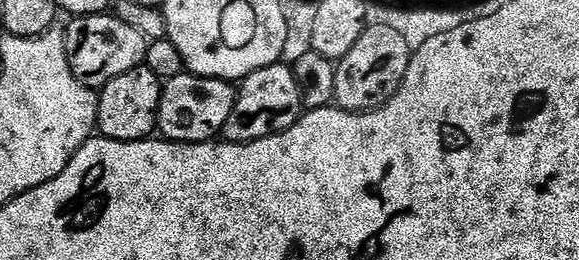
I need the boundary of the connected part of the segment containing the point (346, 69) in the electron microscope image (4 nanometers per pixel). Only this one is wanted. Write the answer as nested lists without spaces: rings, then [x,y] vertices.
[[[369,24],[364,34],[346,51],[341,61],[335,62],[334,101],[347,113],[366,113],[387,103],[402,87],[414,50],[406,45],[401,33],[391,27]]]

